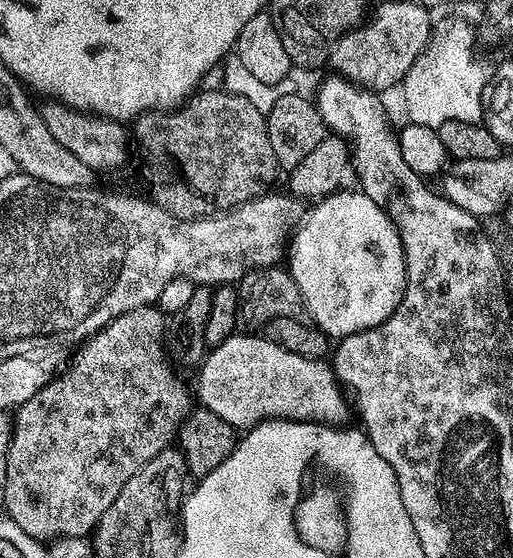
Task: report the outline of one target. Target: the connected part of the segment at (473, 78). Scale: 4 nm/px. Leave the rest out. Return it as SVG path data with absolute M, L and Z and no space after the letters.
M454 25L444 33L438 32L421 56L414 61L402 82L407 120L418 126L438 129L452 119L460 122L479 122L482 116L482 94L488 75L474 59L474 39L464 25Z

